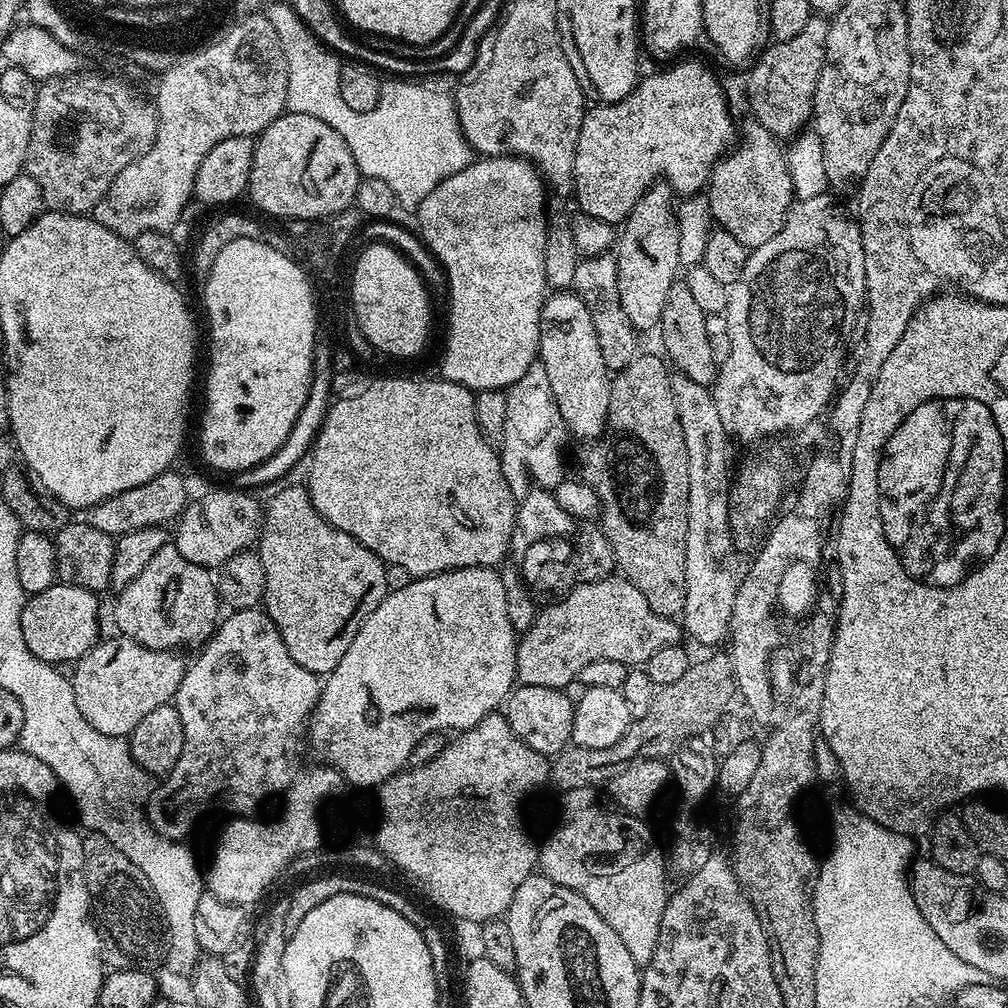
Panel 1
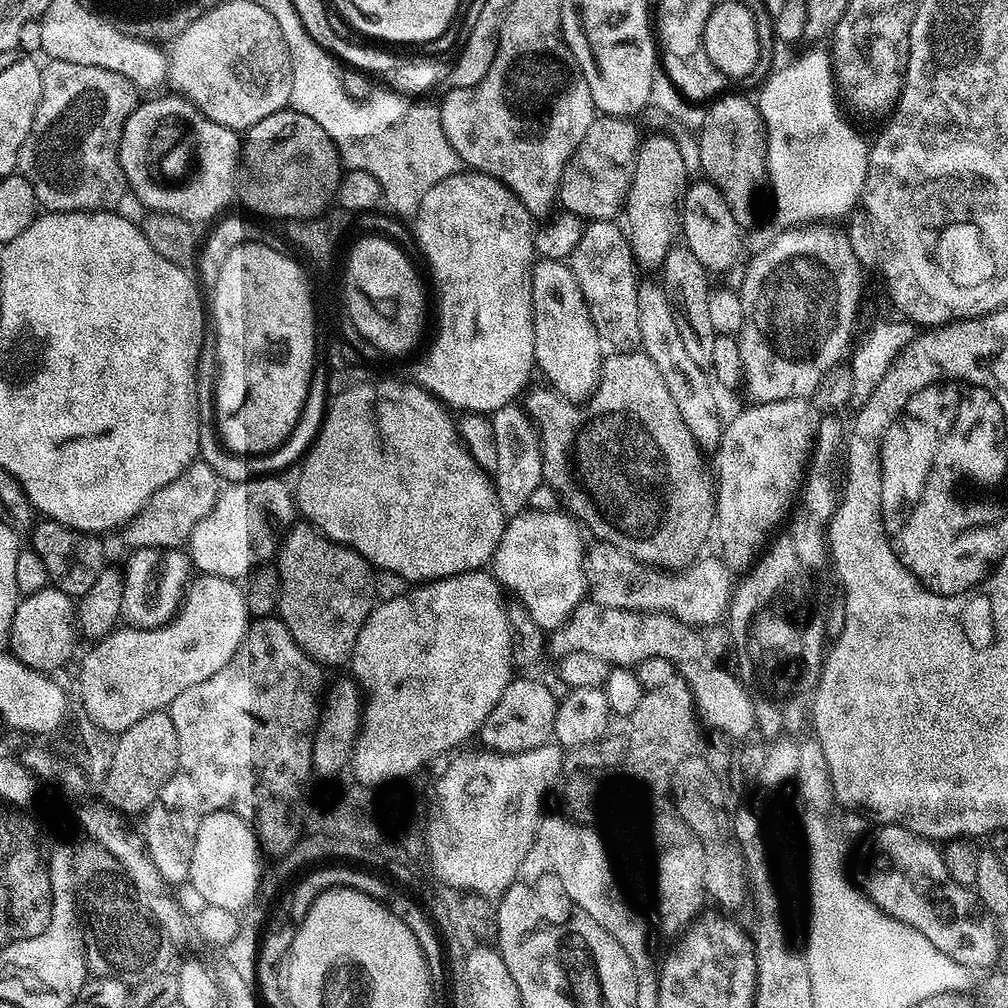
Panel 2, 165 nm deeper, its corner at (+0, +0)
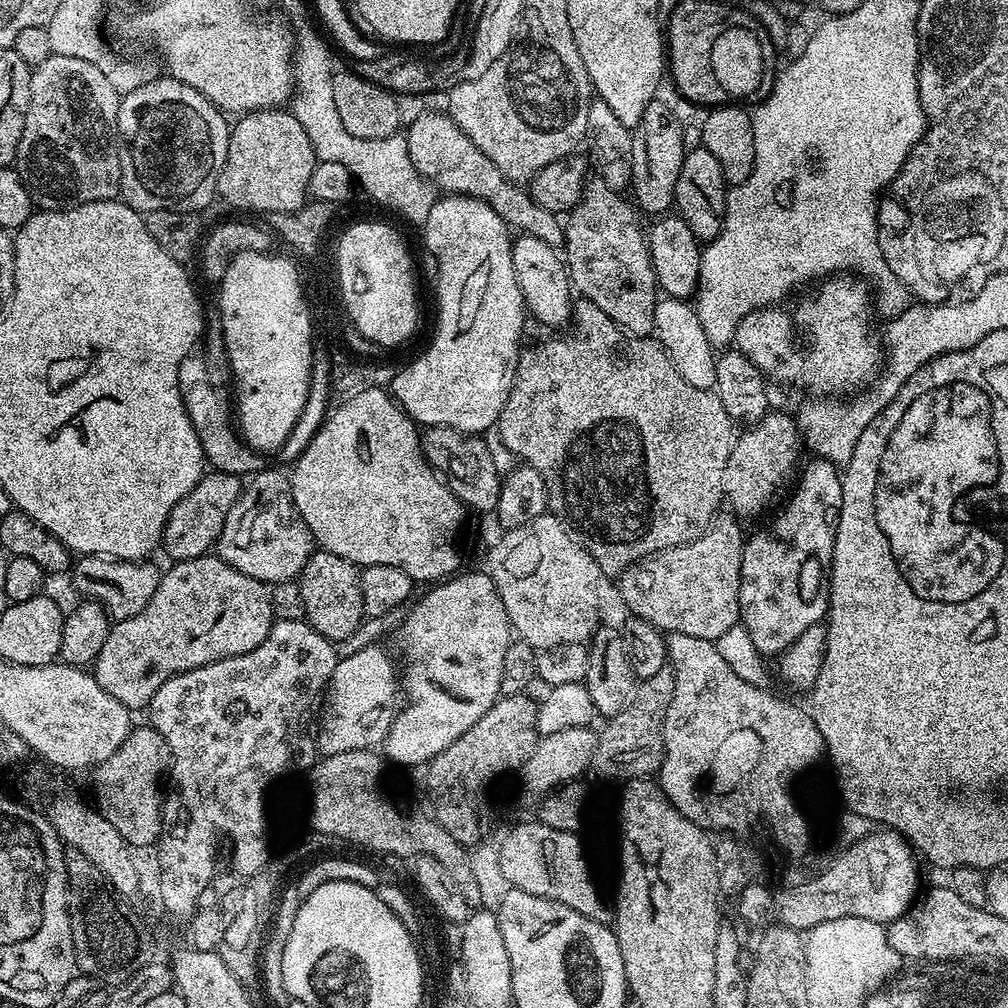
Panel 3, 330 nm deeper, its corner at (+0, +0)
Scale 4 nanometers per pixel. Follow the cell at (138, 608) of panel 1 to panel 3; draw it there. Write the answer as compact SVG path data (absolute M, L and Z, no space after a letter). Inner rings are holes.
M81 555L71 569L72 584L85 597L91 598L108 611L113 621L125 620L154 598L154 590L160 585L161 569L156 569L152 562L138 560L113 560L106 556Z

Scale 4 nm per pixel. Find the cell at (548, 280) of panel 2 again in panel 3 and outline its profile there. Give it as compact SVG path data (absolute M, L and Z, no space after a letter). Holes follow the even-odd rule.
M524 233L515 237L511 247L515 277L518 278L519 289L522 290L525 309L529 315L533 315L546 326L567 325L574 312L574 292L567 267L559 253L553 245Z

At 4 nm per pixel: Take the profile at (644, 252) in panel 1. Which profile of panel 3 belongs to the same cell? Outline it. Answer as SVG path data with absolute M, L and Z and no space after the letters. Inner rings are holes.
M657 102L646 106L642 118L632 129L632 182L630 192L634 197L635 207L641 213L664 214L673 207L676 187L678 186L678 170L682 170L686 151L683 144L683 134L684 129L678 118L671 113L666 105Z

